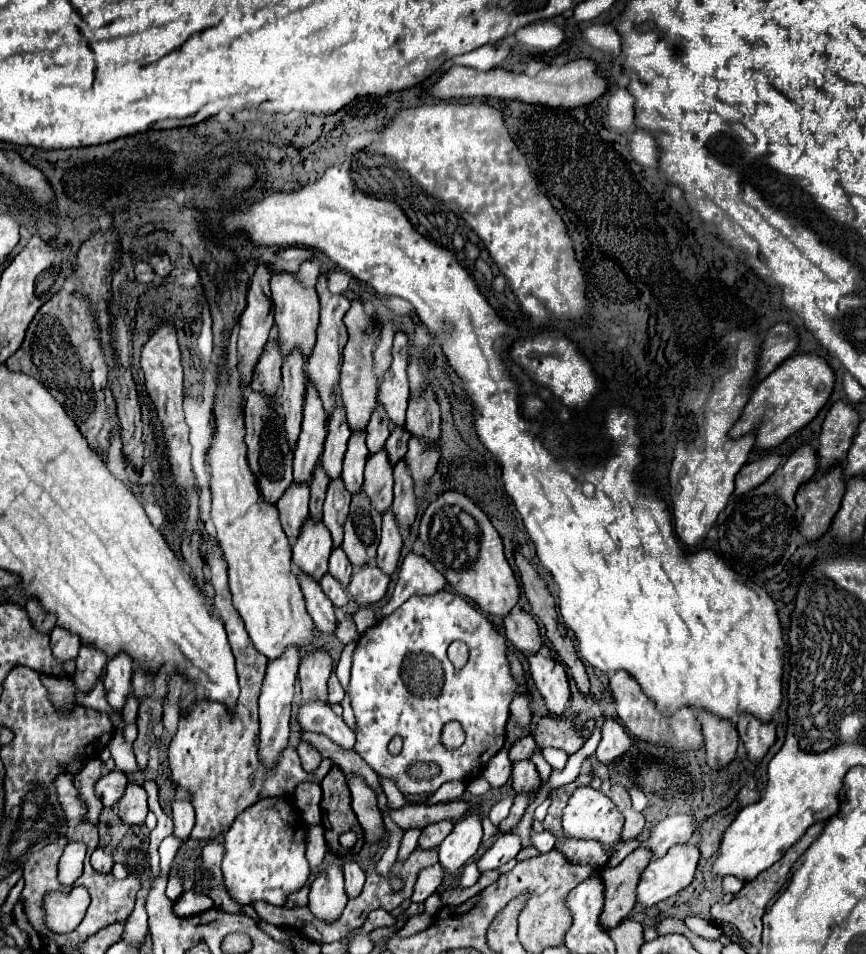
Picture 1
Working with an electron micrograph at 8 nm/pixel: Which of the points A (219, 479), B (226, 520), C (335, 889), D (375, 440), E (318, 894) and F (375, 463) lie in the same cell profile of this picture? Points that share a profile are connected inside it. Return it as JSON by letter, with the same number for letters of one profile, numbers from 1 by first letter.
{"A":1,"B":1,"C":2,"D":3,"E":2,"F":4}

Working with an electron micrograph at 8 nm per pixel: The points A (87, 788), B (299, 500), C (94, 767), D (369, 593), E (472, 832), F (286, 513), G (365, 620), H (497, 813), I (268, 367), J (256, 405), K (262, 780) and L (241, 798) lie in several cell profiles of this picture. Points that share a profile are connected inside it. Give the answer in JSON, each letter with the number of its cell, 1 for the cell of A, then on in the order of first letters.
{"A":1,"B":2,"C":1,"D":3,"E":4,"F":2,"G":5,"H":6,"I":7,"J":8,"K":9,"L":9}

